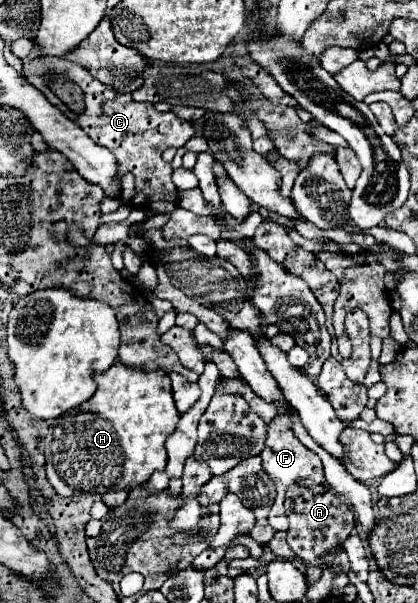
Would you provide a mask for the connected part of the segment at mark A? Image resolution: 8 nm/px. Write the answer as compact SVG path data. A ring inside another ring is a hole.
M311 480L295 482L293 486L287 488L285 510L287 510L287 520L289 520L287 544L295 552L295 556L307 564L305 576L307 576L307 584L311 586L321 578L323 560L327 558L327 554L331 554L331 550L339 548L343 540L351 536L355 528L353 512L337 494L333 494L325 486L315 486L315 482Z

